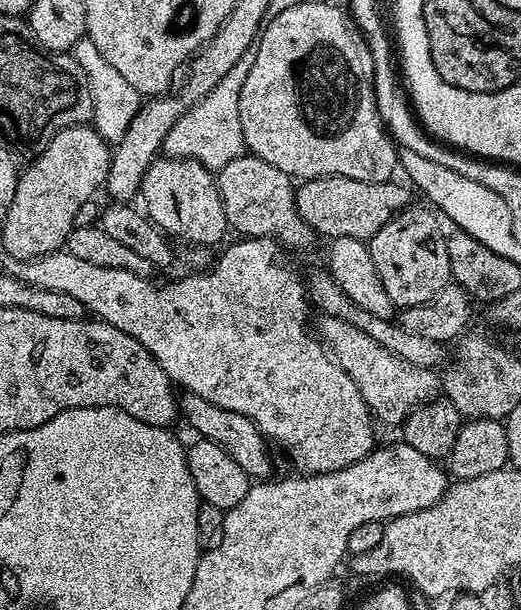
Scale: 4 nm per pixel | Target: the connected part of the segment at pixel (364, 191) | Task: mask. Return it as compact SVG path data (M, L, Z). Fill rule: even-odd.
M334 174L326 178L311 178L296 187L297 211L314 235L321 237L322 234L325 240L354 238L365 242L373 238L393 215L410 205L411 190L408 185L405 186L400 186L397 180L364 182Z

